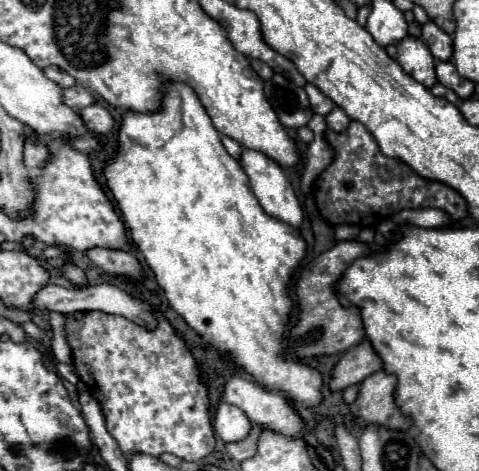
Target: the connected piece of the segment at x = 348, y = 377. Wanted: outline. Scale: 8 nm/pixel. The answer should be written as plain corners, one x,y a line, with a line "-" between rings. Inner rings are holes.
364,338
360,344
350,348
340,358
336,368
332,370
330,388
332,390
344,390
344,388
348,388
348,386
352,386
356,382
362,382
370,374
378,372
382,366
384,366
382,358
376,354
370,340

